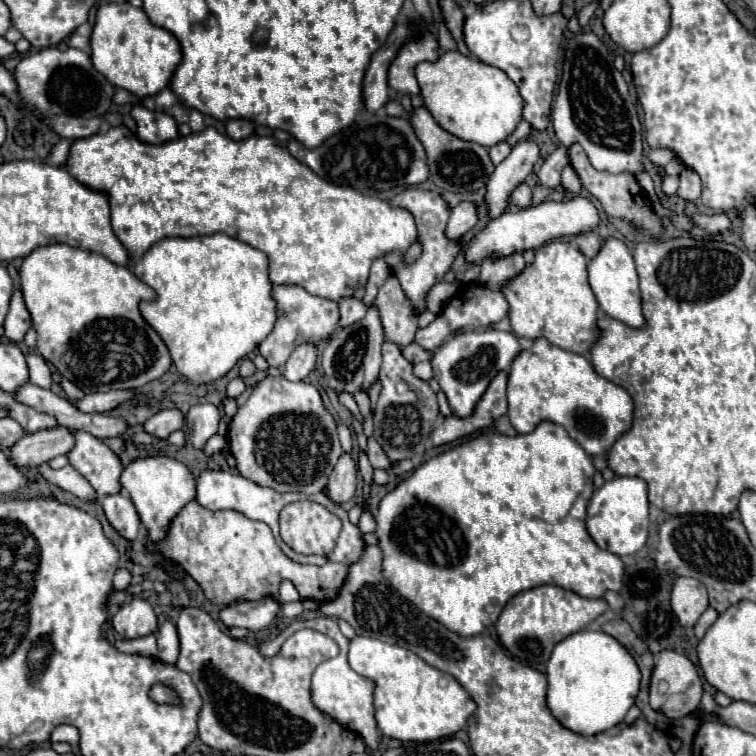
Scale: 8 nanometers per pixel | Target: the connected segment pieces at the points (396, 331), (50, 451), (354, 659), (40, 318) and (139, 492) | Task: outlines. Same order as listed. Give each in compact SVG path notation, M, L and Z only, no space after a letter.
M390 275L380 287L374 303L380 309L384 337L402 347L410 345L414 331L418 329L418 315L394 275Z
M68 427L42 429L26 433L10 447L10 463L14 467L36 467L58 455L66 455L74 447L74 437Z
M354 637L348 651L350 667L374 681L376 725L382 735L398 741L434 741L464 729L476 709L472 697L448 673L424 663L412 651L370 637Z
M52 243L36 247L24 257L20 267L20 291L38 333L38 351L60 371L62 377L78 385L84 393L136 389L168 371L172 363L170 353L160 335L138 311L138 303L156 299L156 293L128 267L116 265L104 255L92 251L70 247L66 243Z
M166 455L132 459L120 475L120 485L134 501L140 521L154 541L158 541L166 535L166 527L170 525L170 519L174 519L174 515L190 499L196 497L196 483L194 483L194 477L188 471L188 467L172 457L166 457Z

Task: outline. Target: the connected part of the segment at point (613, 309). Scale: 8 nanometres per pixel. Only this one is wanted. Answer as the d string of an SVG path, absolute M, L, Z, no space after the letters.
M608 237L602 241L598 255L594 259L590 259L590 263L588 263L588 277L590 277L590 287L598 299L600 311L604 315L618 319L630 327L642 327L644 325L634 259L632 259L628 247L620 239Z

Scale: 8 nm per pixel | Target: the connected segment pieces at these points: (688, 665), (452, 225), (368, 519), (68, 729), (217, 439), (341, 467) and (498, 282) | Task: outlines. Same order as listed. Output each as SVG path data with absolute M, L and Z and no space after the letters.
M670 649L660 651L656 655L656 665L650 679L650 707L662 711L670 719L678 719L690 715L698 707L700 697L702 697L702 683L692 661L686 655Z
M460 201L450 215L446 233L450 239L462 237L466 231L470 231L478 223L478 207L472 201Z
M367 509L363 510L363 513L359 519L358 527L363 534L372 533L376 529L376 522L373 515L368 513Z
M62 723L58 725L54 731L52 731L52 741L64 741L64 743L70 743L72 747L78 745L78 739L80 739L80 731L74 727L74 725L68 725L68 723Z
M214 435L214 437L210 437L208 443L204 445L204 453L206 453L208 457L212 457L216 451L222 451L224 445L226 445L226 439L224 439L222 435Z
M342 455L334 467L326 493L334 503L346 503L356 491L356 459L352 455Z
M512 253L506 257L486 257L482 261L482 273L480 283L490 289L500 289L508 279L518 275L524 269L524 257L522 253Z

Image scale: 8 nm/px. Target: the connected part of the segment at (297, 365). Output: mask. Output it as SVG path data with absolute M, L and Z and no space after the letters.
M314 343L298 345L292 351L292 355L288 357L282 375L290 381L302 381L314 369L316 357L318 357L318 345L314 345Z

